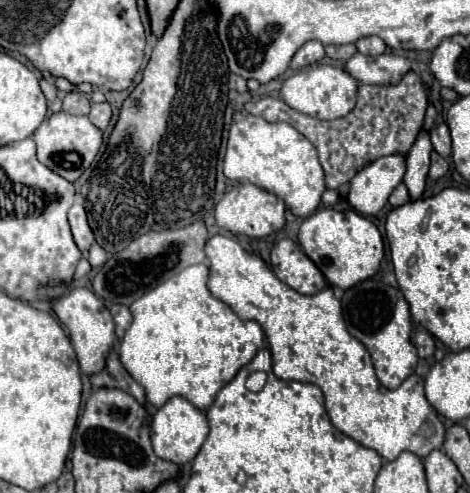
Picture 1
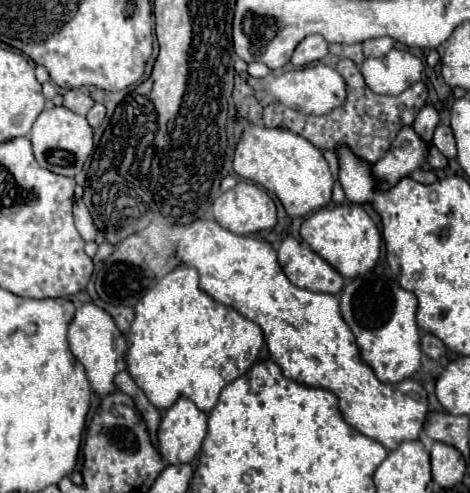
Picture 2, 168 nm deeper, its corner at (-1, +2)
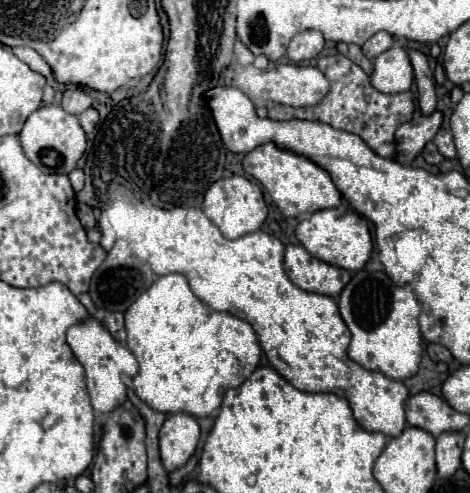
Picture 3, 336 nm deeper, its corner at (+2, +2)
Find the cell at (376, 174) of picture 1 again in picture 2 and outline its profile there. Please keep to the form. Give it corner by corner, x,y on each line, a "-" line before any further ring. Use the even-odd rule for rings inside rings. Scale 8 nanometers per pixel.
403,128
393,140
389,152
371,166
371,174
381,190
393,188
399,180
421,168
427,156
425,142
415,134
413,128

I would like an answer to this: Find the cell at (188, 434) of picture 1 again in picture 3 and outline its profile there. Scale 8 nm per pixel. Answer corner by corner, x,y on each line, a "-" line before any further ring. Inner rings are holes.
178,412
166,418
160,428
160,458
168,472
174,472
186,464
194,454
200,438
200,426
190,414

